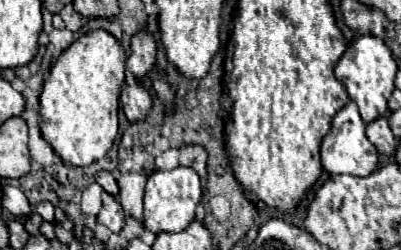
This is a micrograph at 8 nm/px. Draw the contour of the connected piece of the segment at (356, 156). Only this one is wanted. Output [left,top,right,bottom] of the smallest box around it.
[321,102,377,176]

